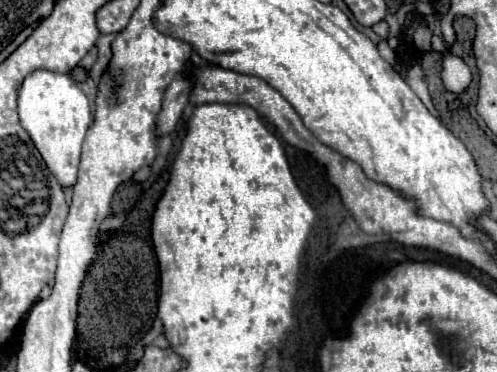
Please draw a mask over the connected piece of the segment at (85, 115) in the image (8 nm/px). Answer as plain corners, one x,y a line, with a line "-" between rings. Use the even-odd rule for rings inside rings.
36,70
26,76
18,94
18,114
24,130
30,134
48,170
62,188
72,188
78,176
80,150
92,124
90,102
68,74

